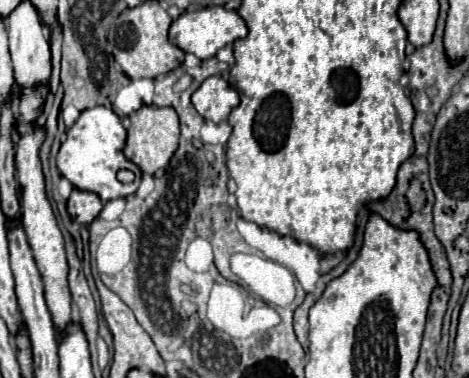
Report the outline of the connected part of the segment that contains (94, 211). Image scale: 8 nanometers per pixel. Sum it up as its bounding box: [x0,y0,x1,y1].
[68,189,102,225]

